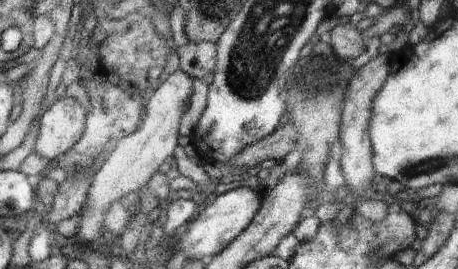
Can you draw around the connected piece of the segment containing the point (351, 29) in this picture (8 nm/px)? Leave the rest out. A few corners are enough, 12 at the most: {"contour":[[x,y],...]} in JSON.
{"contour":[[338,24],[327,40],[345,62],[365,51],[357,26]]}

